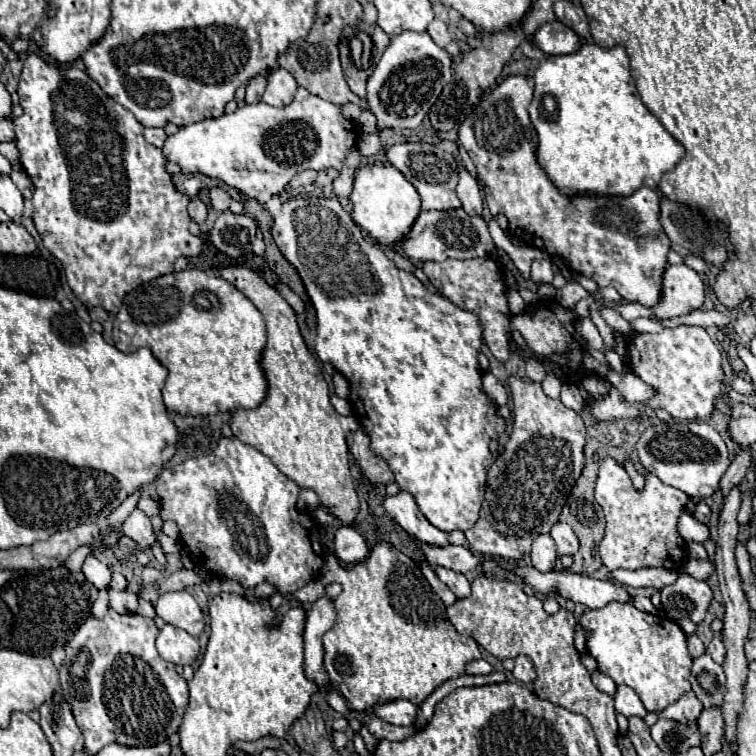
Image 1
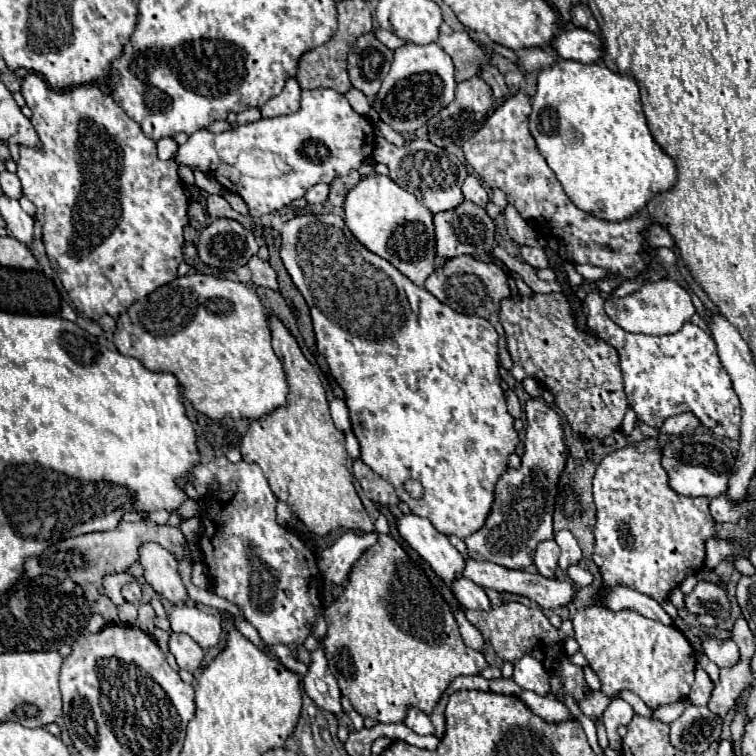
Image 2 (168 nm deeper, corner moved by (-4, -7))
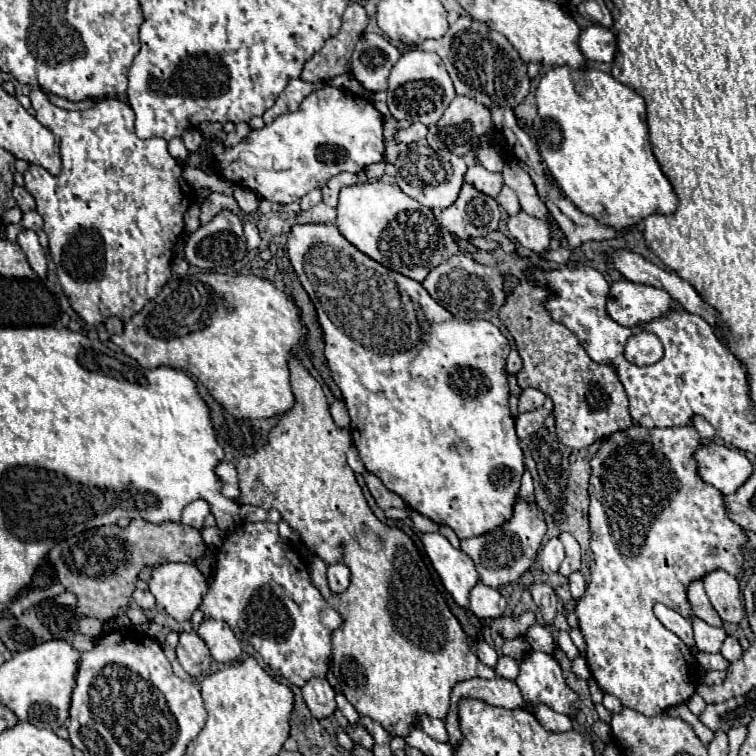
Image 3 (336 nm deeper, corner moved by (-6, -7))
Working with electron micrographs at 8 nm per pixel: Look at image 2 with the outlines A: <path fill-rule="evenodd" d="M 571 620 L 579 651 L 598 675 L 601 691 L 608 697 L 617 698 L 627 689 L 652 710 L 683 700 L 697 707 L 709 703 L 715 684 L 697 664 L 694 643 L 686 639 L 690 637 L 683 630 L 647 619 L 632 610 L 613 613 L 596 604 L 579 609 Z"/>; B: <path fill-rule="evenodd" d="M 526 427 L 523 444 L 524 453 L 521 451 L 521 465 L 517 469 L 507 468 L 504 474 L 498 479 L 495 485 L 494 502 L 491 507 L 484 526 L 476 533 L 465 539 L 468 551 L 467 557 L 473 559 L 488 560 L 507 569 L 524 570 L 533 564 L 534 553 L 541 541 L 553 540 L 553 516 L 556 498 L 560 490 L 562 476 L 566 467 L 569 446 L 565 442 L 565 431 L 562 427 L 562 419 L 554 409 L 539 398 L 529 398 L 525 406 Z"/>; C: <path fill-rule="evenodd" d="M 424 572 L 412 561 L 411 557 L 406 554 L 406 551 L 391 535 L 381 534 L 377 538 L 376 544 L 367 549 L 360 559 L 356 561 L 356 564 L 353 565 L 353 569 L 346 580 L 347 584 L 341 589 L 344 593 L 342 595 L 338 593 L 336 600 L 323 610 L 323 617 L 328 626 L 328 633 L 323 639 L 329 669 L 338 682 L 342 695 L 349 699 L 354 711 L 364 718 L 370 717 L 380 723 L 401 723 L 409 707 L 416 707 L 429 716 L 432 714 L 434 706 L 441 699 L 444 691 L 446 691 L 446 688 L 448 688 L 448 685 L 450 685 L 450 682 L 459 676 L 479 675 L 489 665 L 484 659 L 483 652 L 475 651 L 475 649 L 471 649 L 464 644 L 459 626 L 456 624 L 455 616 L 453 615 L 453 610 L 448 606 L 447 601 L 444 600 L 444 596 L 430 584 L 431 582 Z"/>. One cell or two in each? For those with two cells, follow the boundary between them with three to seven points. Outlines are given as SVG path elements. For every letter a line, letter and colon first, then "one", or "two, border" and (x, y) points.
A: two, border (696, 663), (694, 665), (694, 679), (686, 697), (687, 699)
B: one
C: one

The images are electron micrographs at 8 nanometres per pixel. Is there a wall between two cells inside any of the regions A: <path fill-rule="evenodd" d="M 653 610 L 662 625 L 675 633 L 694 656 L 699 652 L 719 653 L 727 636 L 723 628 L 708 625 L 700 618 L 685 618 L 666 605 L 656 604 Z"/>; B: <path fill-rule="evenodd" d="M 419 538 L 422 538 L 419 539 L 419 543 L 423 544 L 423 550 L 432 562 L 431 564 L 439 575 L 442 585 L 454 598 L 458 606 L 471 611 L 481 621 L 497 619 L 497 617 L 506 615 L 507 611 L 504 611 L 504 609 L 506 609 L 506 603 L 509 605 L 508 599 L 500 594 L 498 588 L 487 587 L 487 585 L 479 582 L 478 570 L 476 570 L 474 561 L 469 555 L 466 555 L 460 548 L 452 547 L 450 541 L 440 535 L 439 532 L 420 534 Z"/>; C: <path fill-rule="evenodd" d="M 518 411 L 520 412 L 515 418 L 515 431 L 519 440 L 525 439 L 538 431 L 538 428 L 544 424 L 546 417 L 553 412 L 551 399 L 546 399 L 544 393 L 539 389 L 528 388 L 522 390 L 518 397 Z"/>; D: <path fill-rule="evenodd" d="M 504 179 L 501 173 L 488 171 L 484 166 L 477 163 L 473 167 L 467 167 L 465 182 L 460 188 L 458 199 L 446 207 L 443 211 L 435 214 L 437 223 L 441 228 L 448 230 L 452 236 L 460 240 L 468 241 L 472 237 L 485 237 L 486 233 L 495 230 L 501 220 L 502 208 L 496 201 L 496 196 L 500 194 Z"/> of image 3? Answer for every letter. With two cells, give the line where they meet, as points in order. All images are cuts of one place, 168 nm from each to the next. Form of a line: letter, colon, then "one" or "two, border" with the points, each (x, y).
A: two, border (689, 618), (695, 647), (698, 652)
B: two, border (479, 582), (469, 591), (469, 609)
C: two, border (545, 398), (539, 406), (520, 413)
D: two, border (465, 182), (469, 182), (478, 190), (495, 198)

